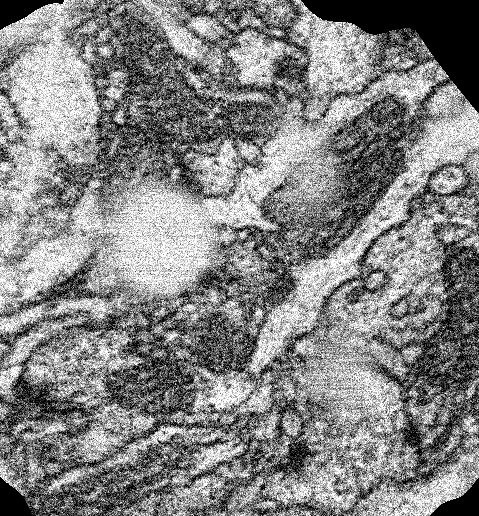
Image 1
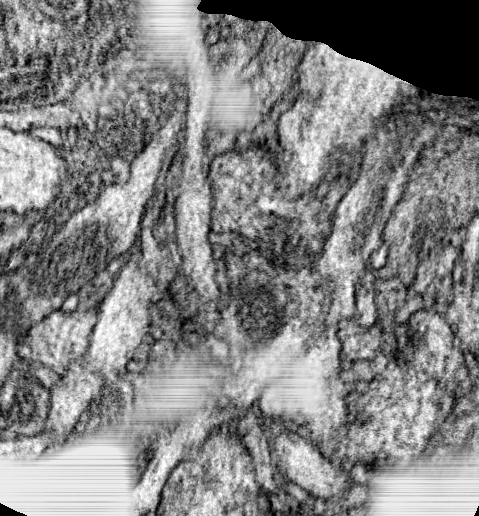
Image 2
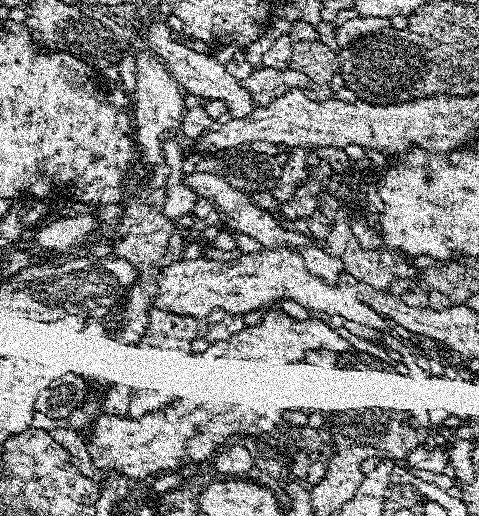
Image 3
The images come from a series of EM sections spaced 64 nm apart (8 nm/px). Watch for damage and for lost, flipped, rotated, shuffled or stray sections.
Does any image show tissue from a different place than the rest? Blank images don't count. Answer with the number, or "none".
none

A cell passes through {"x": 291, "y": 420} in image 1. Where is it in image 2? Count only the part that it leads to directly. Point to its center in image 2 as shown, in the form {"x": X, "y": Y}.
{"x": 361, "y": 369}

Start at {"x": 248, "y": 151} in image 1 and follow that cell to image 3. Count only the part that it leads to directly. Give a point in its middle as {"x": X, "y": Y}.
{"x": 118, "y": 403}

